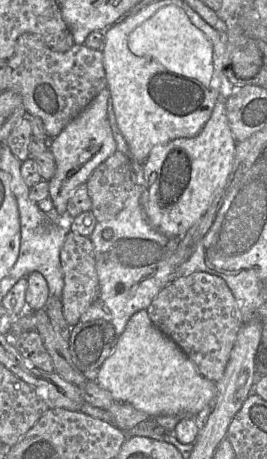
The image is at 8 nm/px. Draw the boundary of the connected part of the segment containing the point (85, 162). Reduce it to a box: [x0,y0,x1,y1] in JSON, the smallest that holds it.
[49,88,117,216]

